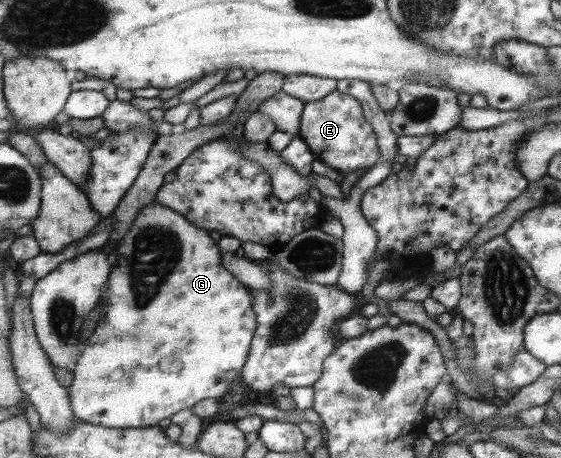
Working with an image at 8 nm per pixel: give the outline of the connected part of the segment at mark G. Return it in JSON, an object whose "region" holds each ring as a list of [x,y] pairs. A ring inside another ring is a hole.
{"region":[[[155,201],[138,215],[119,246],[117,265],[110,273],[105,294],[99,303],[102,318],[98,328],[105,341],[87,341],[72,370],[74,377],[68,390],[76,417],[113,429],[155,427],[203,399],[224,399],[225,393],[230,391],[229,383],[237,377],[237,371],[247,359],[256,327],[256,314],[252,310],[249,289],[224,268],[222,255],[209,231],[193,225],[187,217],[170,207]],[[113,302],[137,307],[139,321],[133,333],[137,337],[119,337],[119,341],[109,341],[111,329],[102,323],[107,319]],[[165,359],[175,363],[179,361],[179,371],[163,371],[161,363]]]}

